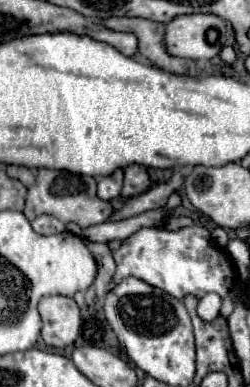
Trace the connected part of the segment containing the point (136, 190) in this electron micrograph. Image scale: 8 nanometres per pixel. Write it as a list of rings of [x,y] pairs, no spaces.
[[[129,165],[123,169],[125,171],[125,179],[123,179],[123,189],[121,189],[121,195],[127,199],[127,197],[135,197],[135,195],[141,195],[149,189],[149,175],[147,171],[141,167],[141,165]]]

